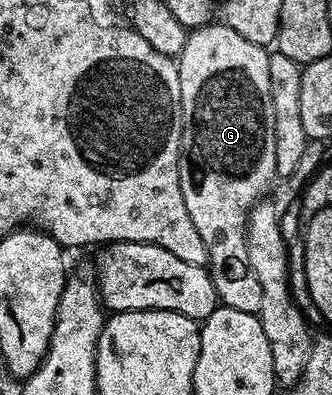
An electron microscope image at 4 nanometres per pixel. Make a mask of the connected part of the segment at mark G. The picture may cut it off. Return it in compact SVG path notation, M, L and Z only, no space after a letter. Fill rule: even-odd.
M203 24L199 28L188 31L187 41L177 58L179 65L179 81L181 82L181 146L179 147L179 185L181 186L181 198L185 198L185 210L189 210L189 218L193 218L193 226L197 226L197 234L201 234L201 242L207 247L206 267L211 273L211 281L219 295L220 305L233 310L245 310L258 314L261 310L261 282L251 273L251 267L247 261L245 250L245 234L247 233L247 214L255 201L260 199L268 191L267 188L274 180L277 180L275 167L277 156L275 154L275 131L273 130L273 94L269 82L269 52L262 44L249 42L249 38L241 38L237 30L220 24Z

